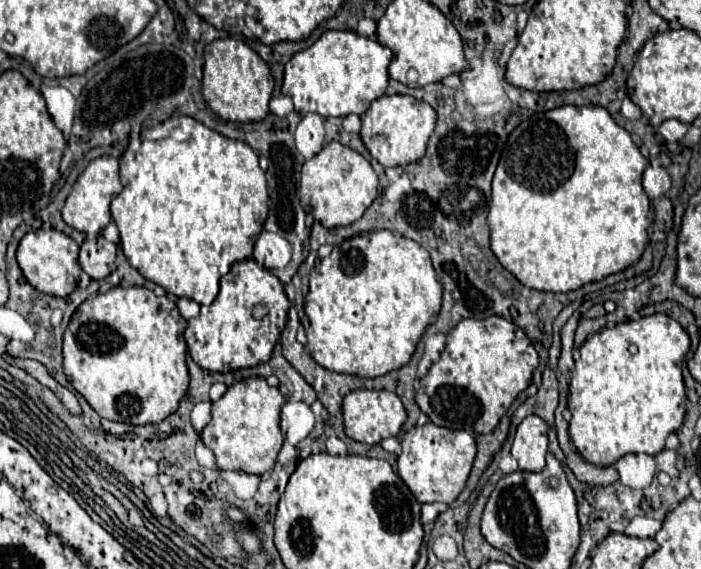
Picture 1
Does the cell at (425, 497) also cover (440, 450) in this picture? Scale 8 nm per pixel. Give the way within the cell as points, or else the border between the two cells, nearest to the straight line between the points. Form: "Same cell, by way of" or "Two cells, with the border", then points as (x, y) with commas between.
Same cell, by way of (424, 474), (435, 470)

